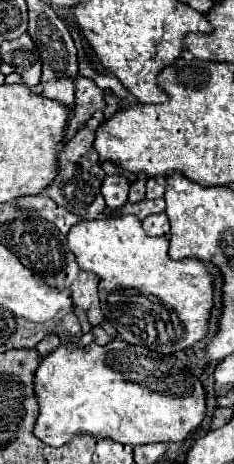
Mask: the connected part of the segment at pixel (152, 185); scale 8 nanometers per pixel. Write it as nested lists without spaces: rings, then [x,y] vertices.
[[[165,176],[149,178],[149,182],[147,182],[147,198],[149,198],[149,200],[163,198],[165,188],[167,188],[167,178],[165,178]]]

